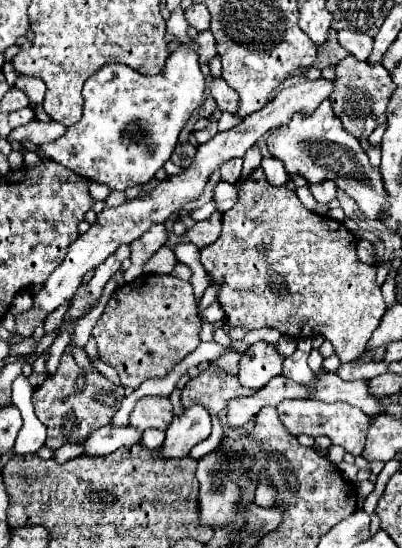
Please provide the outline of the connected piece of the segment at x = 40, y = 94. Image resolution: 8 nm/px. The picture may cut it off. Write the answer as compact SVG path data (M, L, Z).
M18 75L16 79L16 87L26 91L28 99L32 105L42 105L42 99L44 99L44 91L46 91L46 85L42 79L38 77L28 77L28 75Z

